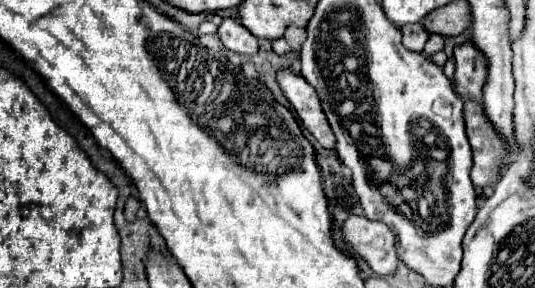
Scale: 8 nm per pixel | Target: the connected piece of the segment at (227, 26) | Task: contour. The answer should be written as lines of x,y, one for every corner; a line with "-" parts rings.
226,16
218,28
218,36
222,40
222,44
236,52
236,54
244,54
244,56
254,56
258,52
258,38
248,32
238,18

